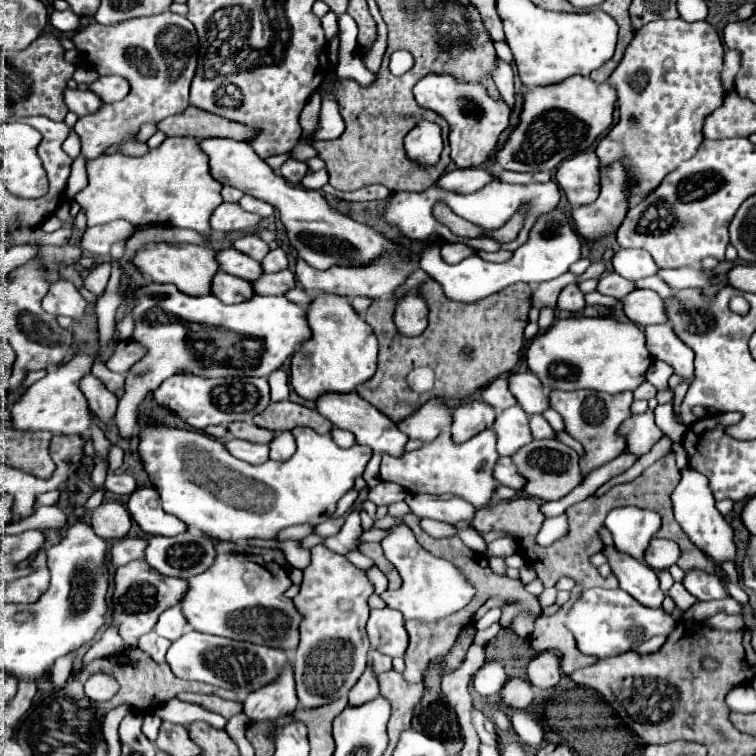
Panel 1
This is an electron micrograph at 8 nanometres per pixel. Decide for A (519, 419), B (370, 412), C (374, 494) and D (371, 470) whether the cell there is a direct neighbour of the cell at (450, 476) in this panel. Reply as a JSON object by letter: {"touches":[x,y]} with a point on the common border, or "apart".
{"A":{"touches":[496,441]},"B":{"touches":[392,454]},"C":{"touches":[396,483]},"D":{"touches":[378,468]}}

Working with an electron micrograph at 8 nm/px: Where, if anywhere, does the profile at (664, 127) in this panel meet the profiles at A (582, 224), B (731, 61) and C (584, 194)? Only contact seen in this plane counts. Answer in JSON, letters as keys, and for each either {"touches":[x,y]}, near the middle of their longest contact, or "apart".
{"A":{"touches":[628,177]},"B":{"touches":[720,75]},"C":{"touches":[597,156]}}

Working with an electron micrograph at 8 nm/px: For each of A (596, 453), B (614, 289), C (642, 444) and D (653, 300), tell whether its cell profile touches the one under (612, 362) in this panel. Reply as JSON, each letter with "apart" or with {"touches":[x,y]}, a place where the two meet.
{"A":{"touches":[591,389]},"B":"apart","C":"apart","D":{"touches":[635,324]}}

